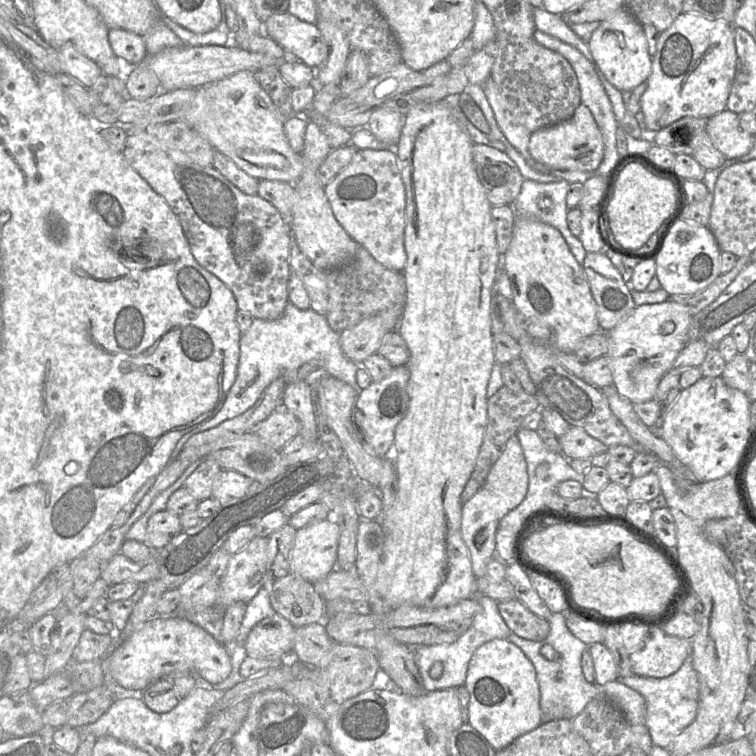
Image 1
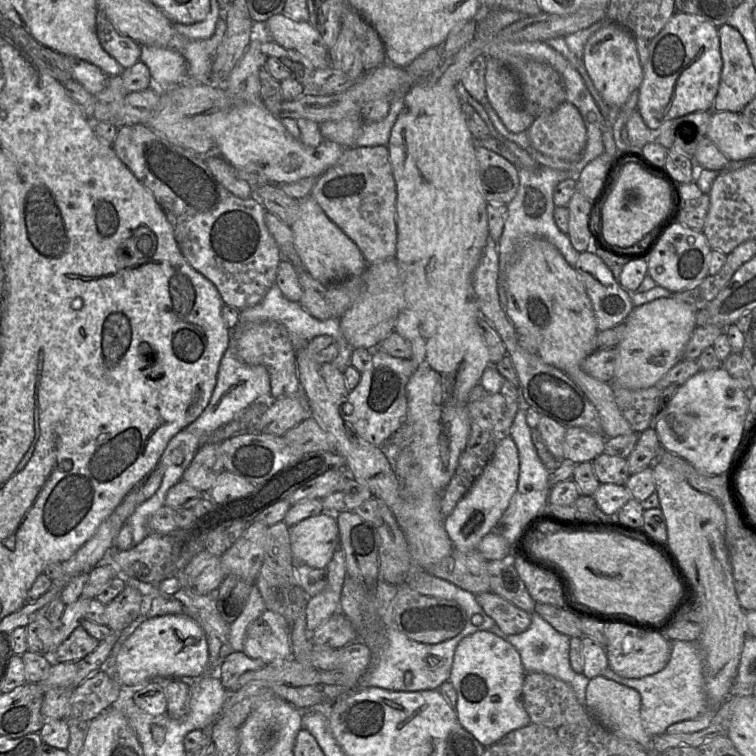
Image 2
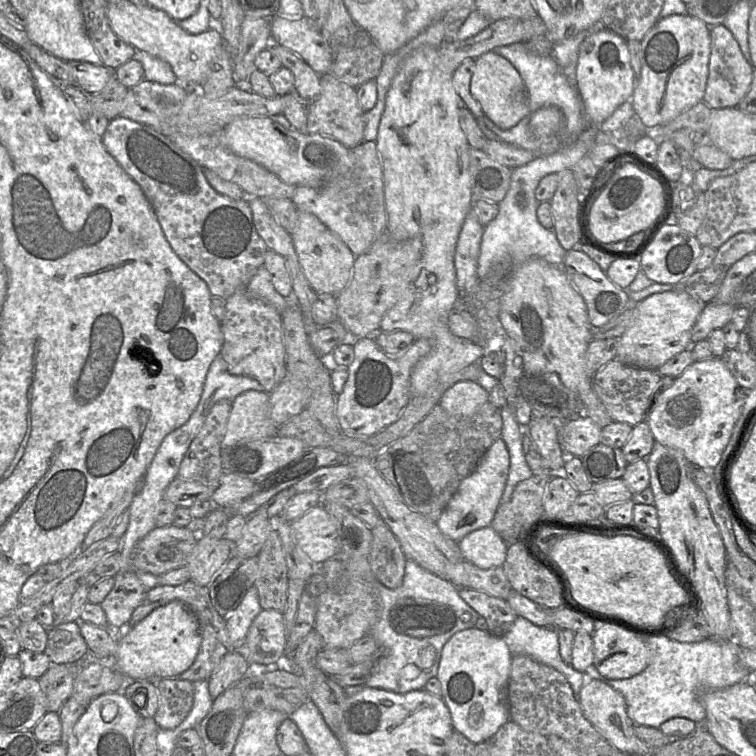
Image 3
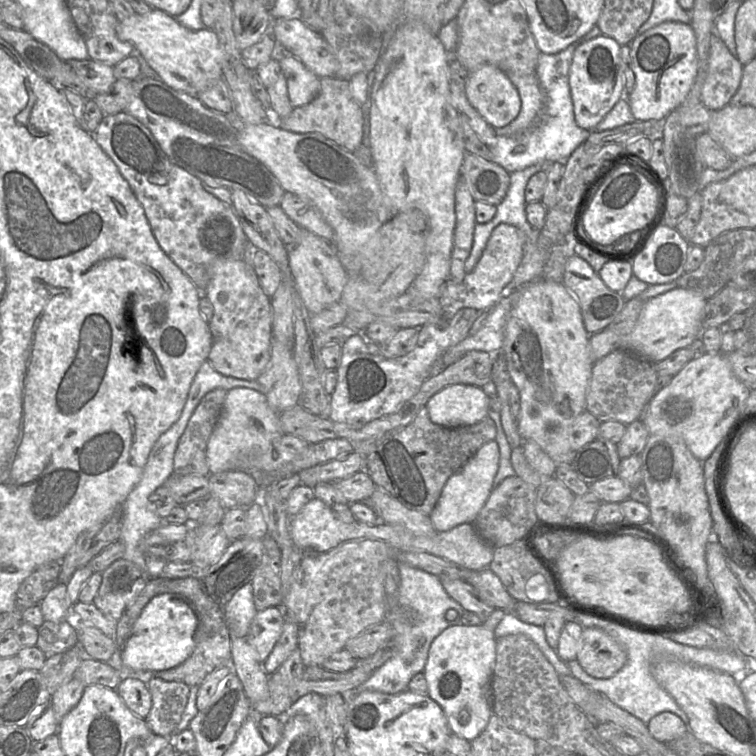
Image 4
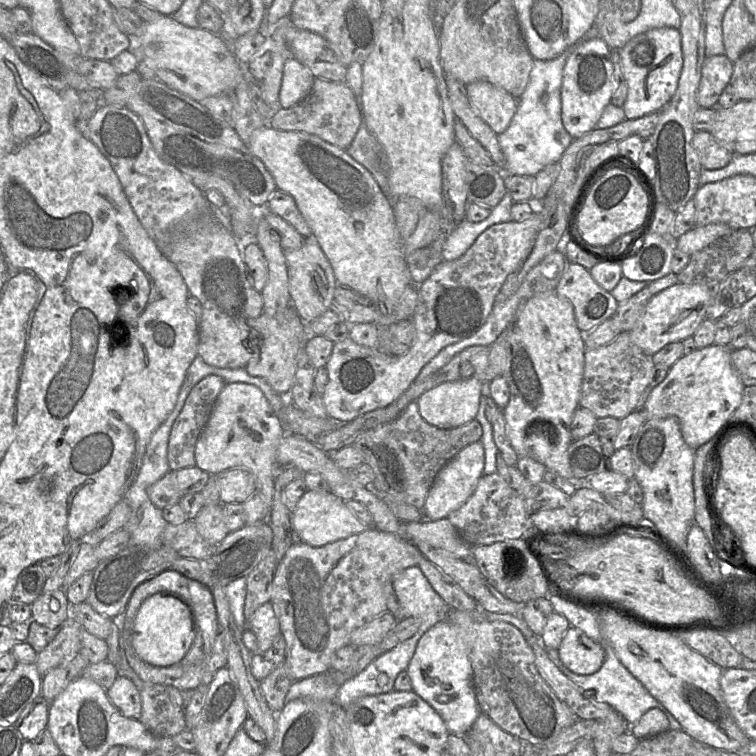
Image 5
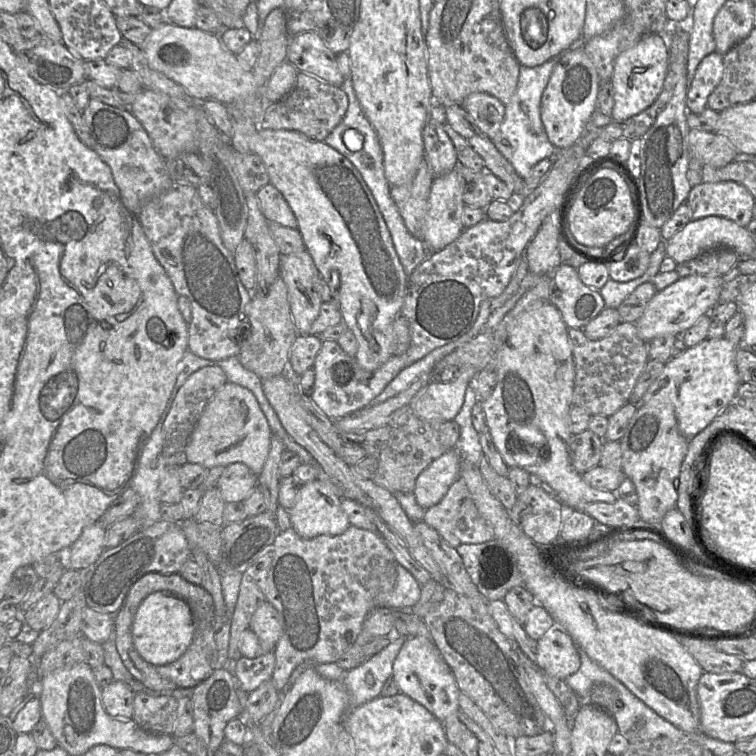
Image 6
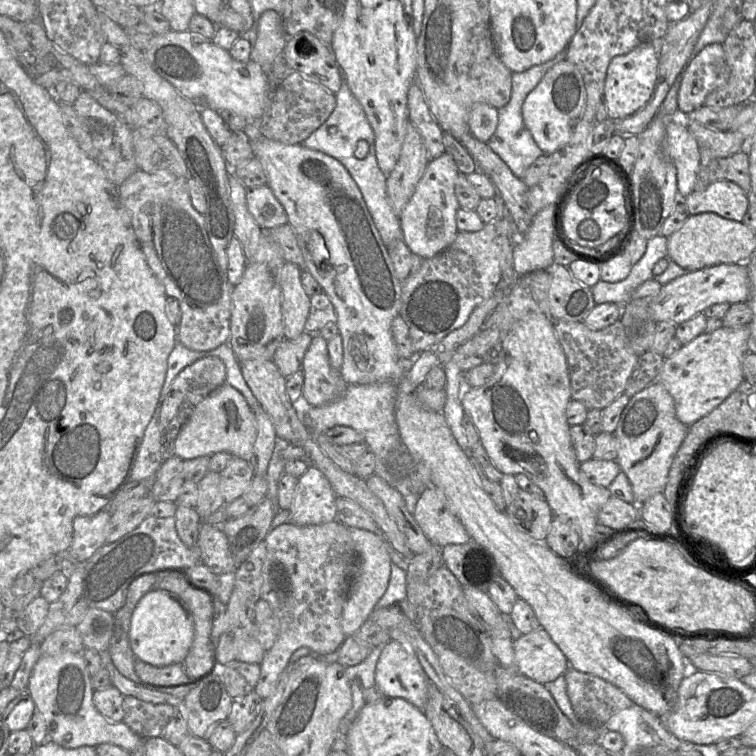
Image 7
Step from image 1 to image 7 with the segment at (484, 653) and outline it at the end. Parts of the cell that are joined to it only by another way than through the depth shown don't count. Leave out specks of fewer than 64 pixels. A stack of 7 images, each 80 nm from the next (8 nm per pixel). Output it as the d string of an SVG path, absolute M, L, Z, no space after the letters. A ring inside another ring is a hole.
M390 640L383 646L375 669L374 687L382 693L384 698L402 698L423 711L427 703L427 691L430 681L417 657L396 641Z

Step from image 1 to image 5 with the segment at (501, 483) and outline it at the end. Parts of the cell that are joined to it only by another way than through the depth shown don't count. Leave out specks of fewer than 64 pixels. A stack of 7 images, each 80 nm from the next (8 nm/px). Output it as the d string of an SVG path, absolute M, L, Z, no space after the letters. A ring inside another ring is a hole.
M475 442L463 448L437 475L427 496L424 514L427 519L438 521L459 509L475 492L480 478L485 474L485 449Z

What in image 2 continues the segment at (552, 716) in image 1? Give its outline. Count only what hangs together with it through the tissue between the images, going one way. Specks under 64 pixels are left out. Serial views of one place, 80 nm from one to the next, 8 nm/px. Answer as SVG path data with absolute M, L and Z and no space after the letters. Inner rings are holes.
M531 615L531 624L527 630L514 635L506 635L501 631L501 637L518 651L527 673L544 673L566 682L572 687L577 701L584 706L589 679L582 673L576 673L570 665L570 637L558 632L539 615Z

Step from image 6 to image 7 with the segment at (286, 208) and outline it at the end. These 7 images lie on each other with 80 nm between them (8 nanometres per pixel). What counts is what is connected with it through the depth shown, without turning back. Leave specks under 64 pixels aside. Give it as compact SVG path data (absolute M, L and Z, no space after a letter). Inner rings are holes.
M268 185L246 187L246 202L250 214L265 231L288 224L288 217Z

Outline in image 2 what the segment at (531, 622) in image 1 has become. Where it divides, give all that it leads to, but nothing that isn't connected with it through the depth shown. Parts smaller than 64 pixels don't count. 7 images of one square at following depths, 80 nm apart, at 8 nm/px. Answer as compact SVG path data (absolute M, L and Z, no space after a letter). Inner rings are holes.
M491 592L475 594L478 604L506 635L520 634L531 624L531 613Z

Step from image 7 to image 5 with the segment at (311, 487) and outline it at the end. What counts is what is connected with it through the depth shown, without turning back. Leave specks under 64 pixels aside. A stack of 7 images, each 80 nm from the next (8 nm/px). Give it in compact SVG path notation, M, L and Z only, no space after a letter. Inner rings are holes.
M307 490L301 497L295 510L291 512L291 521L296 540L312 547L322 547L375 528L374 525L362 523L347 508L345 501L334 493L313 490Z

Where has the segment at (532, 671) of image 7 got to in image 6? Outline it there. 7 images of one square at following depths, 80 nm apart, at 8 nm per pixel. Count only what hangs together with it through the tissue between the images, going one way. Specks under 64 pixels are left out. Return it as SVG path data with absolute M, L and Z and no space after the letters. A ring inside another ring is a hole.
M554 625L537 640L535 663L545 676L566 679L580 669L582 655L571 636Z

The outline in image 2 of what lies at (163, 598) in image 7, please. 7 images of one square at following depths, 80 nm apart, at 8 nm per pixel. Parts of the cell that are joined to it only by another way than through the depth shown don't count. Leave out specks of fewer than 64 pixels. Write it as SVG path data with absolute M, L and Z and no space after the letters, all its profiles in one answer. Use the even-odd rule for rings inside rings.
M176 614L149 618L141 622L124 641L116 655L120 683L135 686L144 681L200 677L206 671L209 653L205 633L193 619Z

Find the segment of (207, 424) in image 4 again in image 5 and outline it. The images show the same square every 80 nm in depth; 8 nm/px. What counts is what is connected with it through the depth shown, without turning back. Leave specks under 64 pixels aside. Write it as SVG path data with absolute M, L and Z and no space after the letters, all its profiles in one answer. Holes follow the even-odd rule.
M208 375L199 381L189 392L183 408L175 419L168 442L168 463L171 471L196 466L195 447L209 419L215 401L225 381L217 375Z

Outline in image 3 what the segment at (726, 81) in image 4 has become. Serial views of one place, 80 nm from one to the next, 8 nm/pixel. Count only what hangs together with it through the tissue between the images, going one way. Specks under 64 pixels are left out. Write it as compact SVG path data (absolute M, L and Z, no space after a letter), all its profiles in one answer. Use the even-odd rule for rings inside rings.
M723 24L711 28L711 54L706 90L702 102L711 110L737 107L738 103L747 94L752 78L753 67L744 57L740 46Z

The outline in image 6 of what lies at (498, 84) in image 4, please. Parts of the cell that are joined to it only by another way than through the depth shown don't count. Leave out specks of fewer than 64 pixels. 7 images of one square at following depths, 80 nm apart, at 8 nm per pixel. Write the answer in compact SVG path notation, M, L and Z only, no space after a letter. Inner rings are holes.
M474 92L465 98L463 106L475 125L493 141L503 122L506 105L488 93Z

